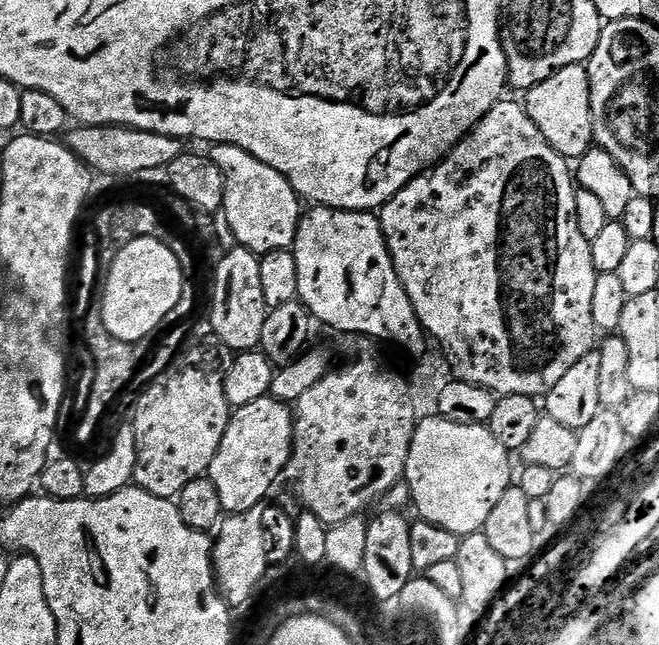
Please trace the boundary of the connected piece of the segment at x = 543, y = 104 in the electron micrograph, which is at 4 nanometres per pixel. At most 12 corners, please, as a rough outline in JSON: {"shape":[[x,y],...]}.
{"shape":[[566,66],[523,93],[542,138],[569,162],[593,147],[590,78]]}

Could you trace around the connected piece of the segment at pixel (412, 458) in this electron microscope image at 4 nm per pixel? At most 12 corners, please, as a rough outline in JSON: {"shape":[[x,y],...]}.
{"shape":[[435,414],[404,479],[419,519],[463,538],[513,487],[485,425]]}

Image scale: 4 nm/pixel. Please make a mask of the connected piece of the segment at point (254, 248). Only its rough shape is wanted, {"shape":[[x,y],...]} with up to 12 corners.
{"shape":[[233,144],[211,145],[237,245],[291,248],[302,200]]}

